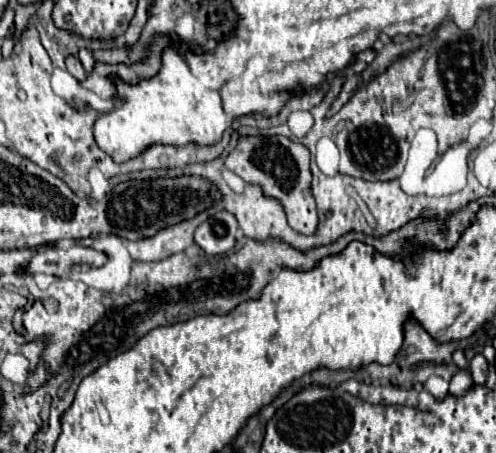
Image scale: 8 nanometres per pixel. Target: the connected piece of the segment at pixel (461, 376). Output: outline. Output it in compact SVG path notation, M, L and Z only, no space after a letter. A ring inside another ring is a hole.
M458 371L450 381L452 395L464 395L464 391L468 391L468 387L472 387L472 377L466 371Z

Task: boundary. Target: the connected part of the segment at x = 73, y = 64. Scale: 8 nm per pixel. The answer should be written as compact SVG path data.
M68 55L68 57L66 57L66 69L68 69L78 81L84 81L84 79L86 79L86 71L84 71L84 67L82 67L82 63L78 61L76 55Z

